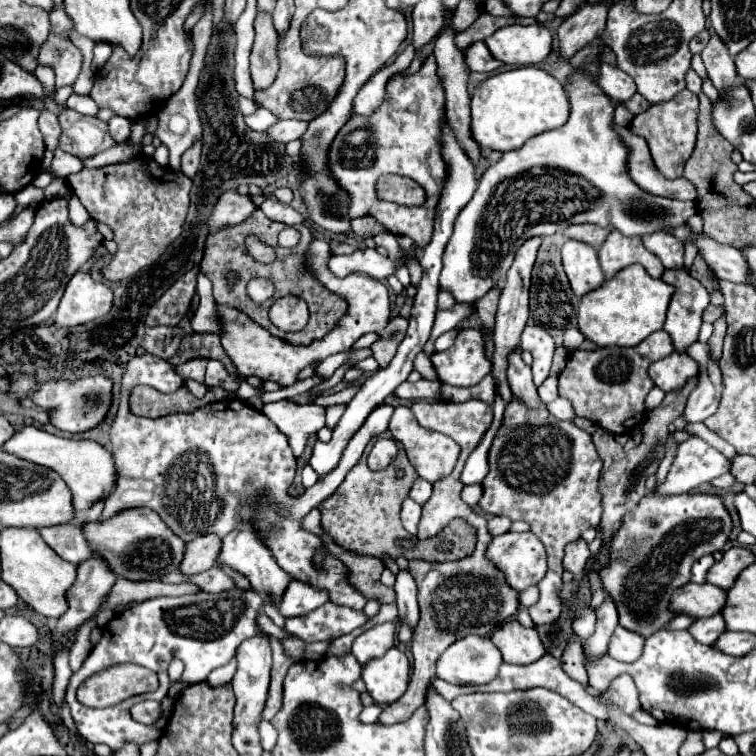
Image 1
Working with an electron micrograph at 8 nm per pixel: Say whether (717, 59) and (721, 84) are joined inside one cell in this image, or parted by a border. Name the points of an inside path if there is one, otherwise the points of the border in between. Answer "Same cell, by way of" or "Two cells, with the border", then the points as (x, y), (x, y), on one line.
Same cell, by way of (717, 72)

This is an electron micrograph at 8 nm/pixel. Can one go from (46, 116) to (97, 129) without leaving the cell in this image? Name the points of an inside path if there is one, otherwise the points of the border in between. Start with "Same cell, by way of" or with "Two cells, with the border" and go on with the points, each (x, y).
Two cells, with the border (58, 115), (58, 125), (61, 127), (61, 135), (58, 139), (58, 149)

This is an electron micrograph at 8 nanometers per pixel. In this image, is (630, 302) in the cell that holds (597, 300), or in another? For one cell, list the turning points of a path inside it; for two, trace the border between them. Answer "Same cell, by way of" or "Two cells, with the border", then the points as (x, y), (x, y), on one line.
Same cell, by way of (611, 306)

